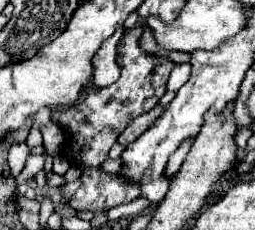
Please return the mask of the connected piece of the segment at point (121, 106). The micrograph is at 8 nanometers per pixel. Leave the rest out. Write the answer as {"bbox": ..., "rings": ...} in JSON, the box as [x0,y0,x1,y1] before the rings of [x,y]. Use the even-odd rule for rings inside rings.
{"bbox":[51,23,175,211],"rings":[[[137,23],[119,43],[117,47],[117,61],[121,65],[121,77],[109,85],[107,89],[87,89],[85,91],[85,99],[81,97],[77,101],[77,105],[73,105],[73,109],[57,109],[51,119],[55,123],[59,123],[61,127],[65,127],[67,131],[67,159],[71,163],[77,163],[83,167],[81,173],[81,181],[83,185],[77,189],[77,193],[71,199],[71,205],[77,211],[105,211],[109,207],[121,205],[121,203],[129,203],[133,199],[137,199],[139,195],[139,187],[133,185],[135,191],[129,191],[129,185],[123,185],[123,181],[119,181],[115,175],[105,175],[101,173],[101,163],[107,159],[107,153],[111,149],[111,145],[115,143],[115,139],[119,137],[119,133],[129,125],[131,119],[147,113],[149,109],[153,109],[159,99],[165,95],[165,85],[169,79],[169,73],[173,71],[175,63],[169,59],[157,59],[157,57],[149,57],[149,53],[145,53],[137,39],[141,35],[141,23]],[[153,77],[159,77],[159,81],[155,81]]]}

